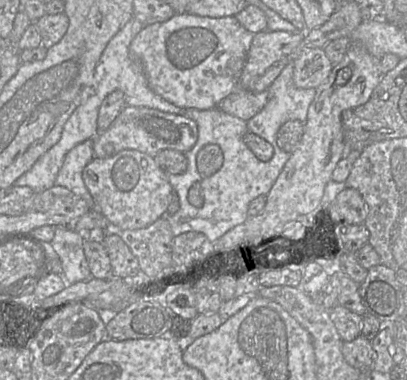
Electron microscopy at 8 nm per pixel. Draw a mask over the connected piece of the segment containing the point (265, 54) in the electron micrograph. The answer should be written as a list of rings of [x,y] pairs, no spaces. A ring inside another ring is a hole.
[[[261,31],[254,34],[237,90],[247,90],[265,71],[282,57],[294,52],[305,32]]]

